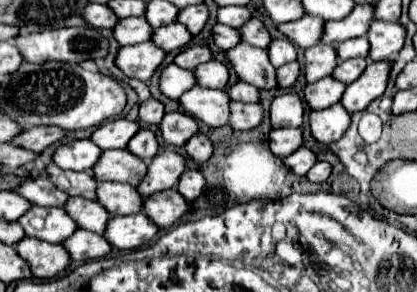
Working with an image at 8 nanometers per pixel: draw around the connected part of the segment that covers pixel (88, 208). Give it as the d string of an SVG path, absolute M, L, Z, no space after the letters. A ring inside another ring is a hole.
M69 198L65 210L79 224L79 228L91 230L91 232L97 232L97 234L103 234L109 220L111 220L109 212L99 202L93 202L93 200Z

